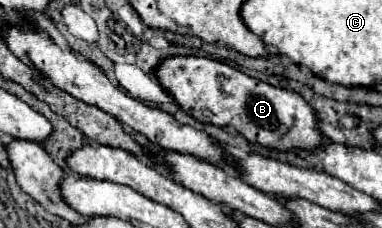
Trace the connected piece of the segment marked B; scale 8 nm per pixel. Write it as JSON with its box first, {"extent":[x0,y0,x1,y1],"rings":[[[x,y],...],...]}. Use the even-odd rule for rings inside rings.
{"extent":[157,57,327,153],"rings":[[[171,57],[159,65],[157,77],[159,77],[161,85],[165,87],[165,91],[175,99],[175,103],[185,113],[189,113],[191,117],[195,117],[201,123],[211,123],[217,127],[231,125],[249,143],[255,143],[255,145],[261,145],[265,149],[273,149],[279,153],[299,151],[299,149],[313,153],[317,147],[323,147],[327,143],[327,137],[319,129],[319,117],[317,117],[315,109],[299,93],[257,81],[225,63],[217,63],[213,59],[203,59],[203,57]]]}

